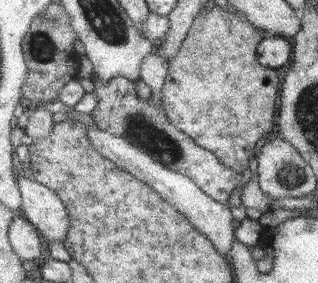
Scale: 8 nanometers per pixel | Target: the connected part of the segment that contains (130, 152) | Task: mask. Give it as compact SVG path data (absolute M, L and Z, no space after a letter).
M88 125L86 130L88 130L88 138L90 138L98 152L102 152L104 157L110 158L118 167L130 172L130 174L134 174L140 181L146 181L146 183L154 185L154 189L158 193L162 193L162 197L166 197L166 201L170 201L170 204L176 207L180 213L184 213L212 241L212 245L224 257L228 258L230 256L232 243L237 237L235 235L236 229L234 229L234 217L232 217L232 211L226 204L221 204L219 201L212 199L204 193L204 190L191 177L168 169L146 151L132 146L132 143L127 139L108 133L108 131L102 131L100 127Z

